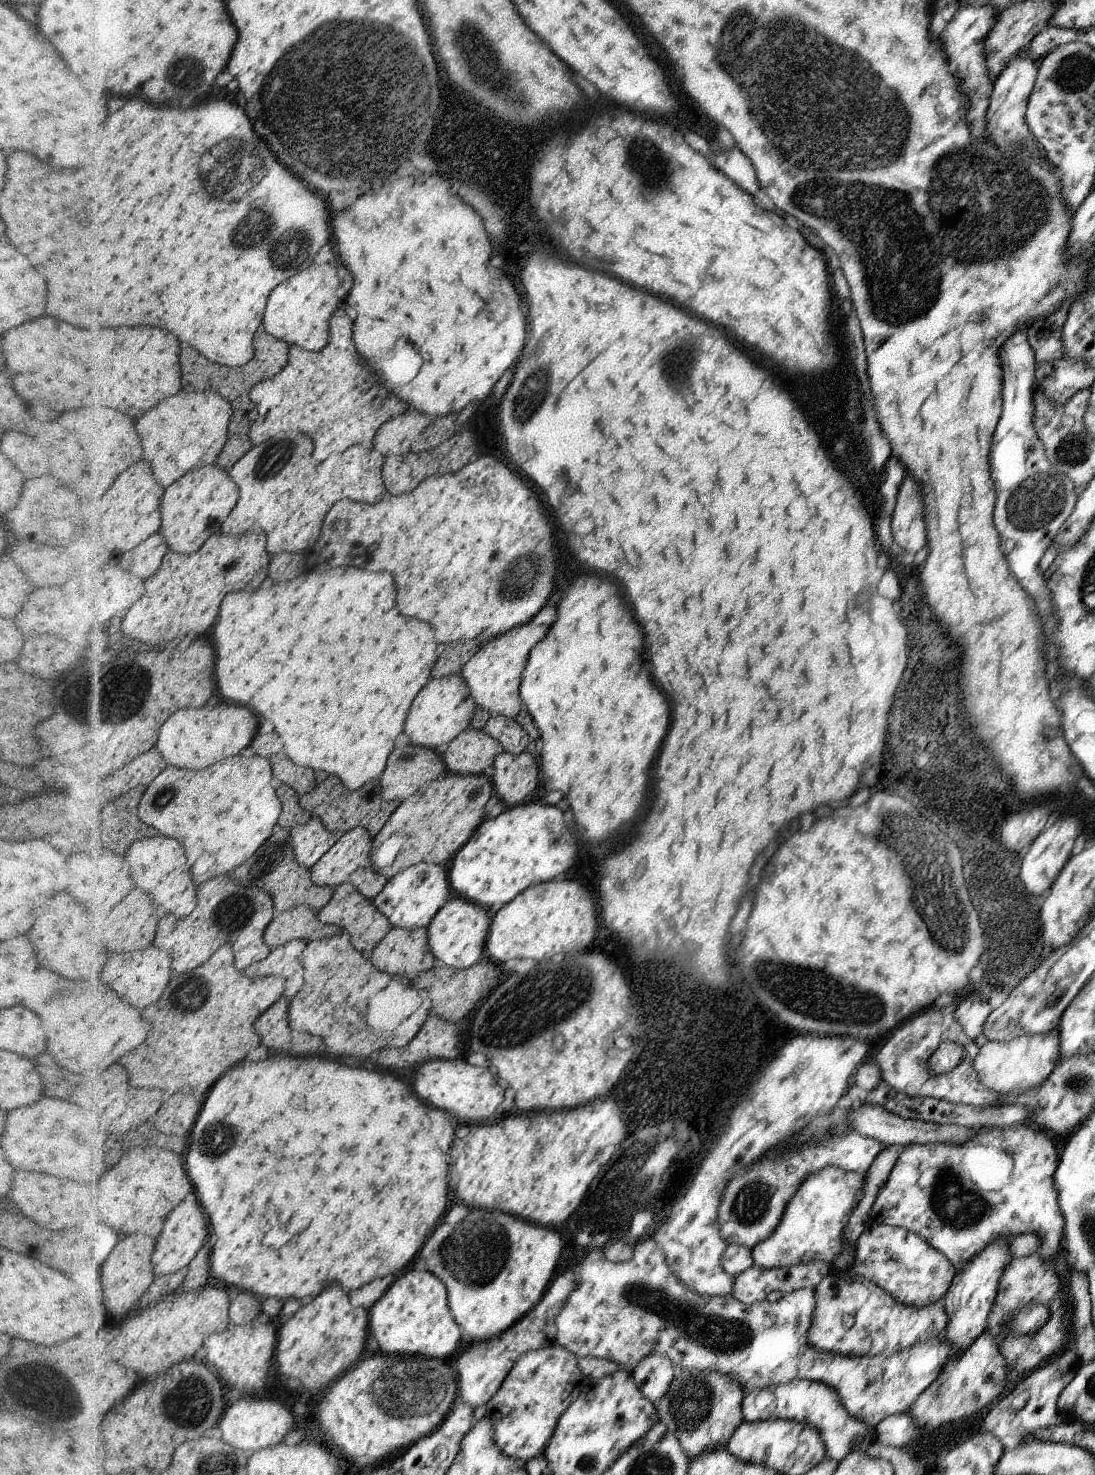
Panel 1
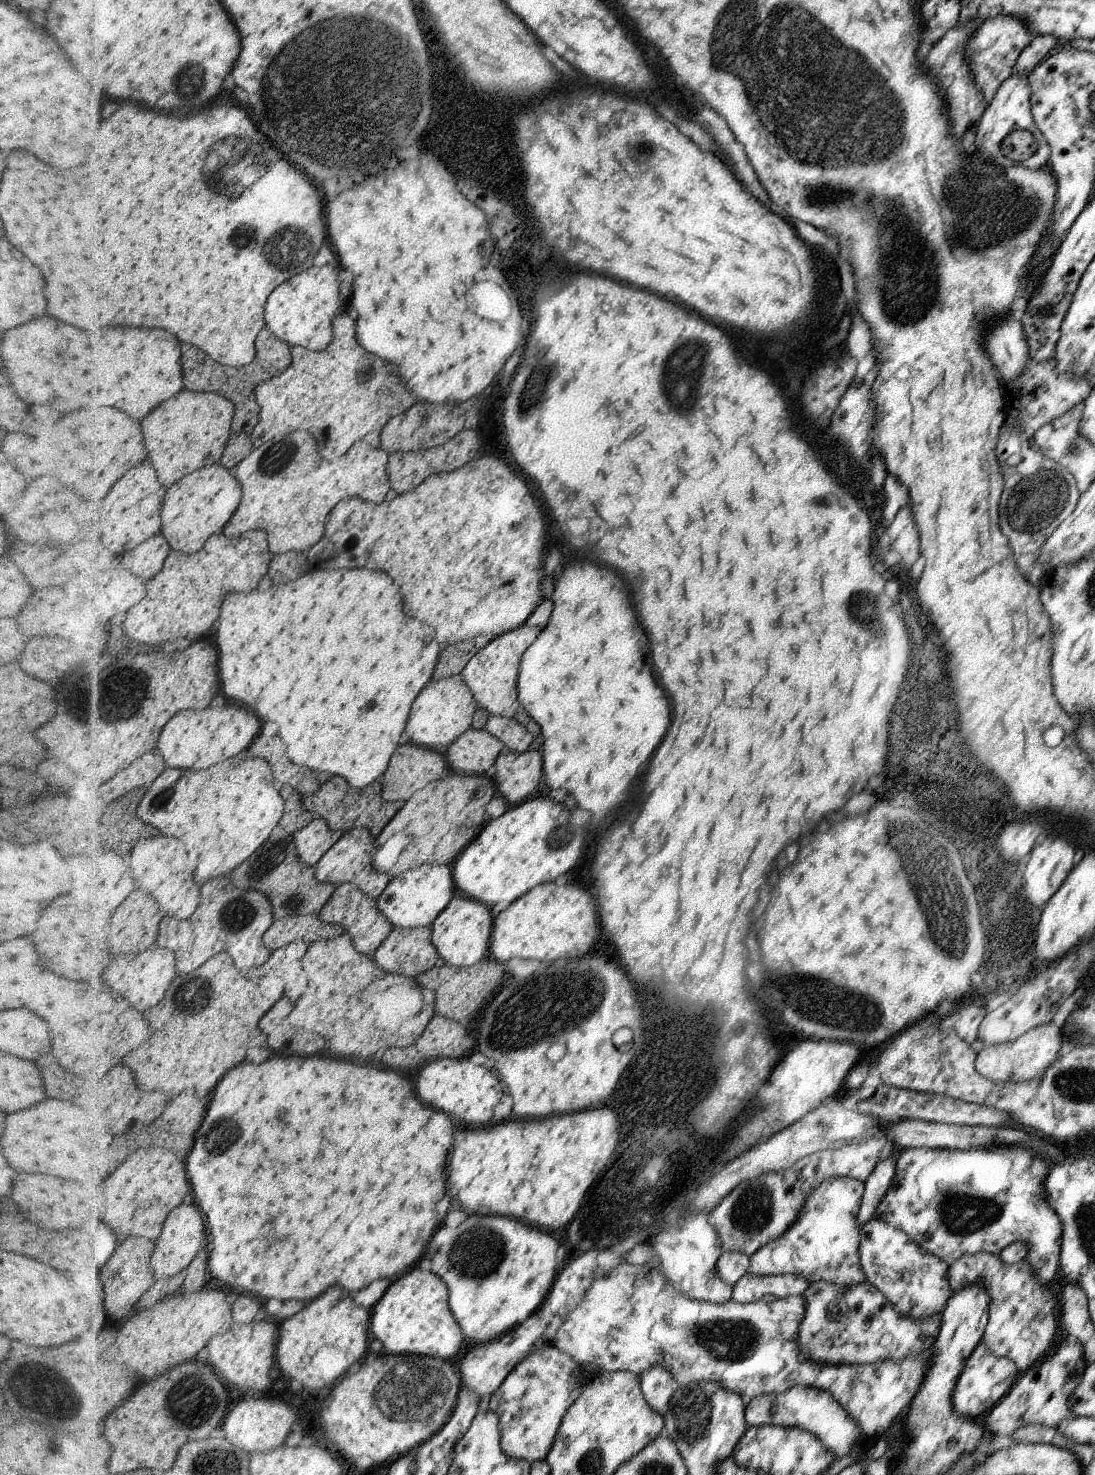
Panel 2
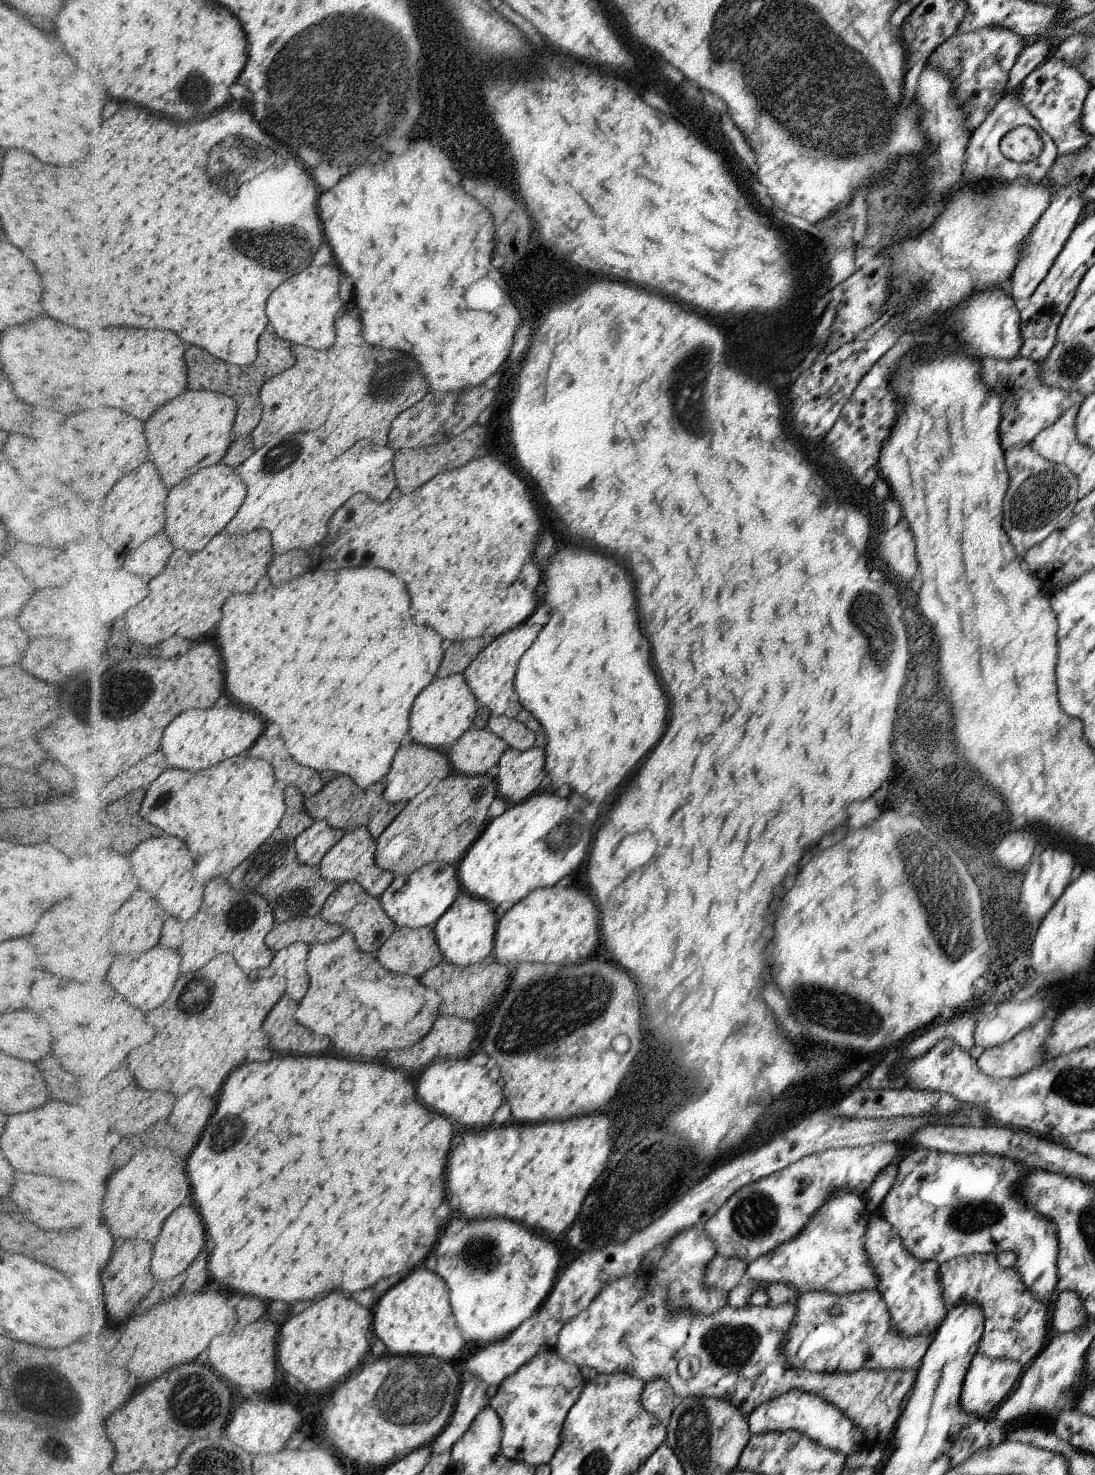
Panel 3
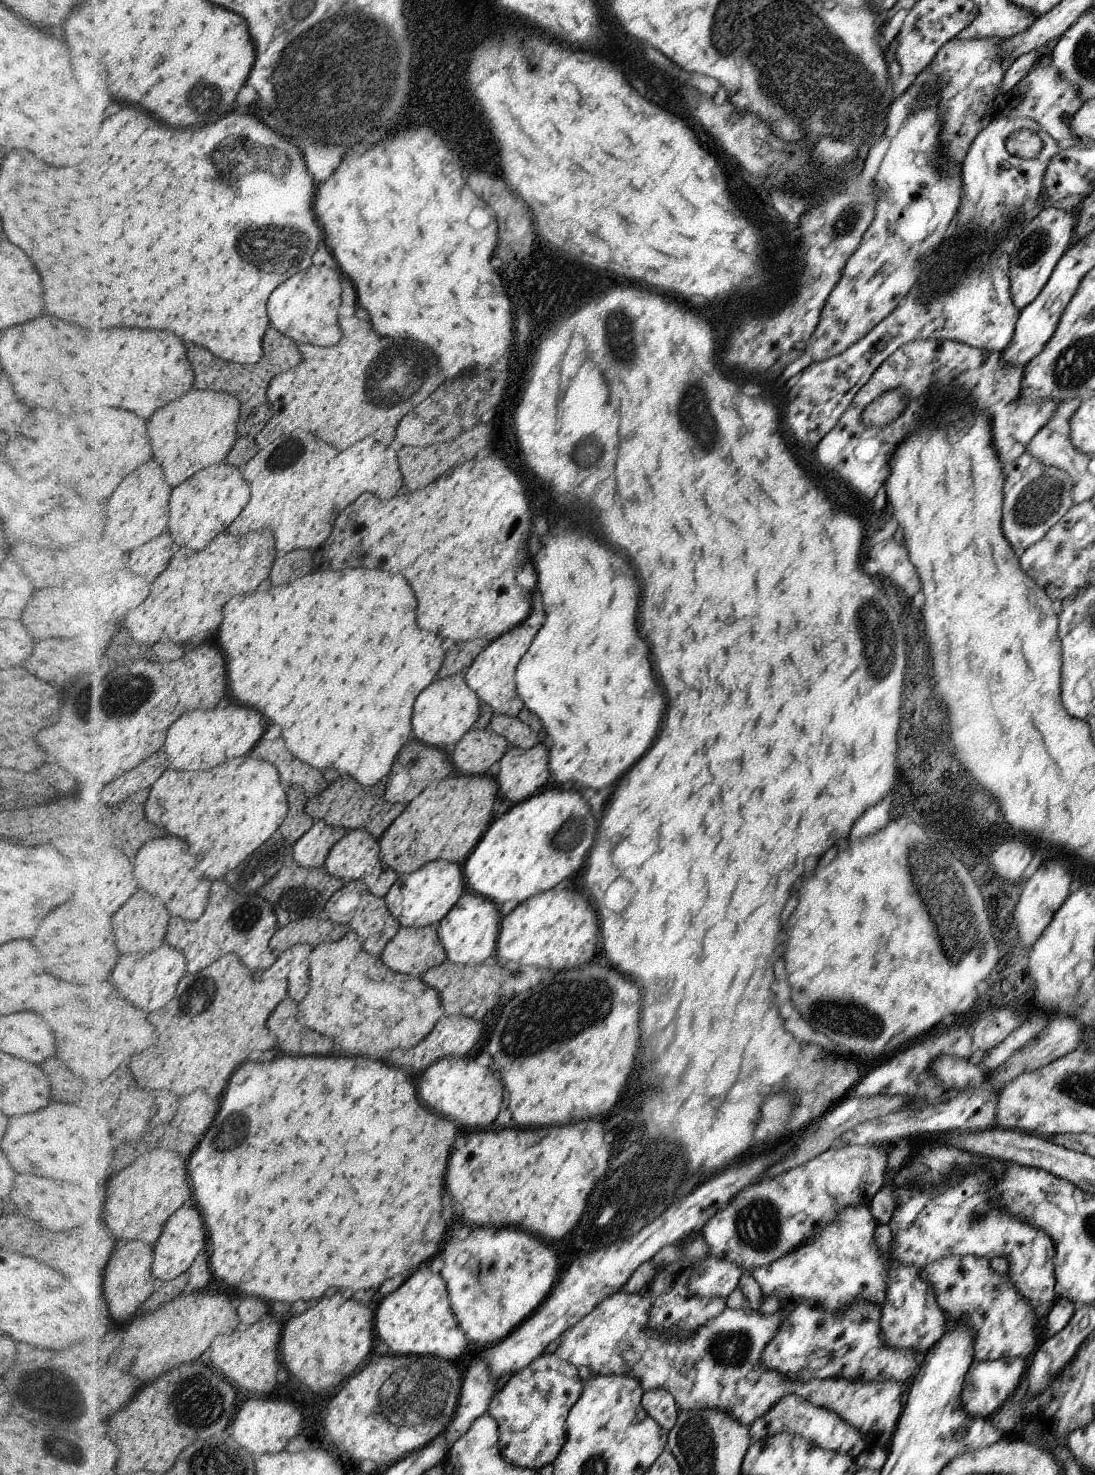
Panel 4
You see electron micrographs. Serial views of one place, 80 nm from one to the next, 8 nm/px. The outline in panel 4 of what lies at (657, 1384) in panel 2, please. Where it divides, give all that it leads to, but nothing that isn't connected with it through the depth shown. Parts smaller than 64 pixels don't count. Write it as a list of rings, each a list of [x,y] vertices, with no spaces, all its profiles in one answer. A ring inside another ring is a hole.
[[[654,1389],[646,1391],[641,1403],[644,1405],[645,1411],[649,1413],[663,1429],[670,1432],[671,1428],[674,1428],[680,1412],[674,1396],[672,1396],[668,1390]]]

